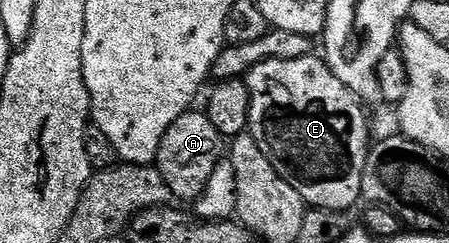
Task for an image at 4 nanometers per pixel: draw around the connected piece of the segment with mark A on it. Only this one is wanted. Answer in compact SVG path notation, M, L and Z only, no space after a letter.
M190 111L171 123L167 135L163 135L163 143L159 143L155 167L163 175L170 194L176 200L178 197L181 201L196 202L203 187L207 187L207 179L211 179L211 171L215 171L215 167L223 159L221 144L221 133L215 131L215 123L211 123L204 112Z

